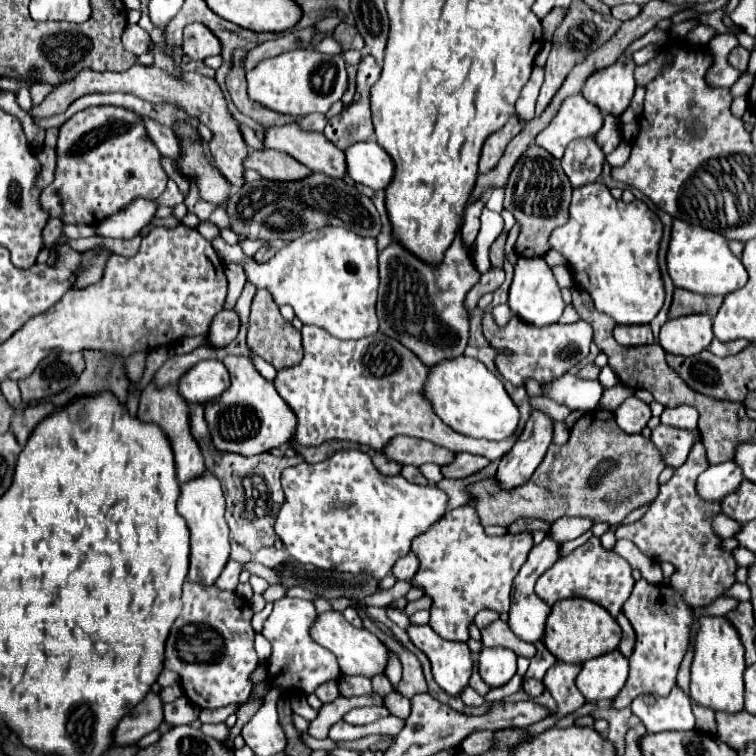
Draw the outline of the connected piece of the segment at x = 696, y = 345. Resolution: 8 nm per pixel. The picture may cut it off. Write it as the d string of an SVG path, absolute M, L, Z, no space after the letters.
M689 314L663 324L659 344L665 352L693 356L705 350L713 340L711 318L707 314Z

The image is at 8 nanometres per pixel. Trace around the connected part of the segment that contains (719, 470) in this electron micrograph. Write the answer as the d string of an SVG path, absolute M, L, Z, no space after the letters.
M733 460L721 462L715 466L709 466L705 472L699 474L697 494L703 500L715 502L715 500L721 500L723 496L735 492L735 488L739 488L741 480L743 480L741 468Z

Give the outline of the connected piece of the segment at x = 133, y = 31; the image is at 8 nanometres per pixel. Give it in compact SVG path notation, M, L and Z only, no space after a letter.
M129 24L123 32L123 46L129 52L133 52L135 56L141 56L141 54L149 52L151 40L149 40L149 34L139 24Z

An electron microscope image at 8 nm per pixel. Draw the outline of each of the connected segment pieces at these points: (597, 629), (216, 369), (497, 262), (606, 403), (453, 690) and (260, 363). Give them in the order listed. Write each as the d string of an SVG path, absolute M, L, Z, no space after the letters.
M569 598L561 600L561 604L555 604L551 608L543 638L543 644L557 660L573 664L583 664L589 658L617 650L619 642L621 642L621 628L617 620L601 604L595 604L593 600L587 598Z
M203 360L201 364L193 366L185 376L179 380L179 394L187 402L205 404L209 400L219 398L231 384L231 376L223 362L219 360Z
M503 233L491 244L489 248L489 260L491 260L491 266L493 268L503 268L503 260L505 260L505 252L503 252L503 246L505 246L505 240L507 240L508 233Z
M615 384L613 388L609 388L609 390L605 390L603 392L603 398L601 398L601 408L611 408L611 410L615 410L625 398L629 398L633 394L633 390L631 388L625 388L623 384Z
M409 624L407 634L411 642L421 648L433 666L433 678L445 692L459 696L459 692L467 686L473 660L471 650L465 642L451 642L433 632L433 628Z
M249 352L249 354L247 354L247 358L251 358L251 360L253 360L253 366L255 366L255 368L265 376L265 378L269 378L269 380L273 380L273 378L275 378L277 370L273 370L273 366L271 366L267 360L263 360L263 358L255 356L255 352Z

